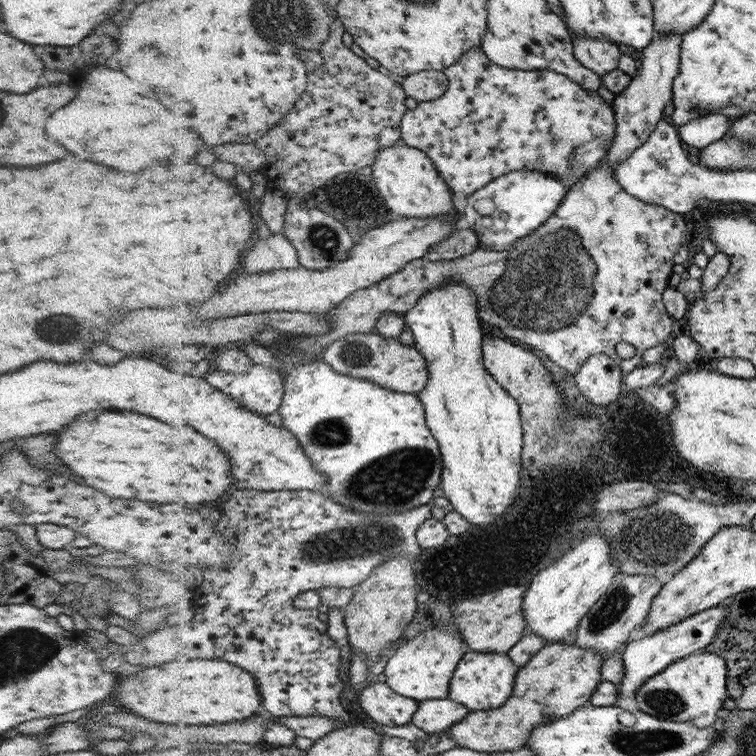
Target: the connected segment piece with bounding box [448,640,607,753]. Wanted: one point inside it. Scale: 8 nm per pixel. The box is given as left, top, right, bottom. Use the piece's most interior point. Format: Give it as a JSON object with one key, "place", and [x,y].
{"place":[561,677]}

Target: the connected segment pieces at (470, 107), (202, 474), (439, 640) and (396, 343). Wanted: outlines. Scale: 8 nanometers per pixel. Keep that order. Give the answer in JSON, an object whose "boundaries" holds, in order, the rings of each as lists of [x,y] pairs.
{"boundaries":[[[[480,47],[472,48],[442,72],[448,78],[448,90],[439,98],[410,110],[403,120],[402,141],[424,150],[431,157],[453,193],[471,195],[498,176],[520,170],[557,176],[569,189],[581,182],[588,172],[595,170],[608,155],[616,134],[613,104],[606,103],[597,91],[593,93],[584,89],[583,85],[562,73],[548,69],[525,71],[503,68],[502,65],[491,64]]],[[[88,412],[80,420],[76,420],[72,426],[68,426],[58,436],[56,454],[62,458],[64,464],[72,466],[72,470],[78,476],[84,476],[84,482],[92,488],[98,488],[106,492],[108,496],[120,496],[130,500],[150,500],[158,504],[206,504],[216,502],[222,496],[226,496],[234,484],[238,482],[236,476],[232,478],[232,460],[222,450],[220,444],[216,444],[206,434],[198,432],[194,426],[170,426],[160,420],[154,420],[150,416],[142,416],[138,412]]],[[[457,624],[434,625],[426,627],[424,631],[412,640],[408,640],[390,656],[384,671],[386,682],[396,692],[412,697],[420,702],[428,699],[443,699],[450,694],[450,684],[460,660],[466,653],[466,644],[458,632]]],[[[380,332],[356,333],[346,337],[340,337],[338,341],[328,347],[326,354],[323,356],[323,360],[331,364],[340,373],[370,379],[380,385],[384,385],[388,389],[398,392],[421,393],[427,384],[428,366],[424,351],[420,351],[417,346],[412,347],[407,345],[400,338],[387,337]]]]}

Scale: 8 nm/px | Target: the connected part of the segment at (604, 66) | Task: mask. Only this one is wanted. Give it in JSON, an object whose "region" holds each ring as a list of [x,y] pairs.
{"region":[[[576,39],[574,41],[574,56],[578,61],[601,77],[608,72],[619,69],[621,52],[619,46],[603,39]]]}

